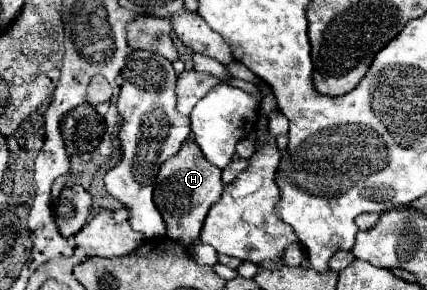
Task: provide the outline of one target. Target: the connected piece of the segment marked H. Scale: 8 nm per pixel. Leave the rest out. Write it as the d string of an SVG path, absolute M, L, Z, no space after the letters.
M185 141L183 147L173 157L169 157L169 161L165 161L157 173L155 205L167 223L167 235L187 247L199 243L207 211L221 199L221 193L221 169L205 161L205 155L201 155L201 149L195 141Z

